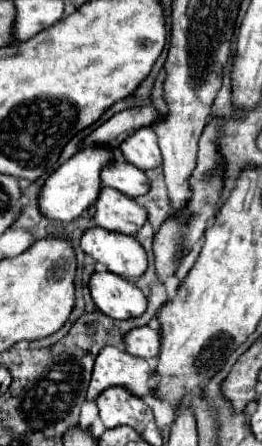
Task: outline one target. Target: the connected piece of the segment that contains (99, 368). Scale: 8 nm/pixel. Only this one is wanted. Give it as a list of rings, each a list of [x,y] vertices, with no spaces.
[[[114,346],[102,348],[94,362],[86,400],[94,400],[108,386],[126,386],[132,394],[142,398],[152,392],[152,374],[154,370],[144,358],[134,358]]]

